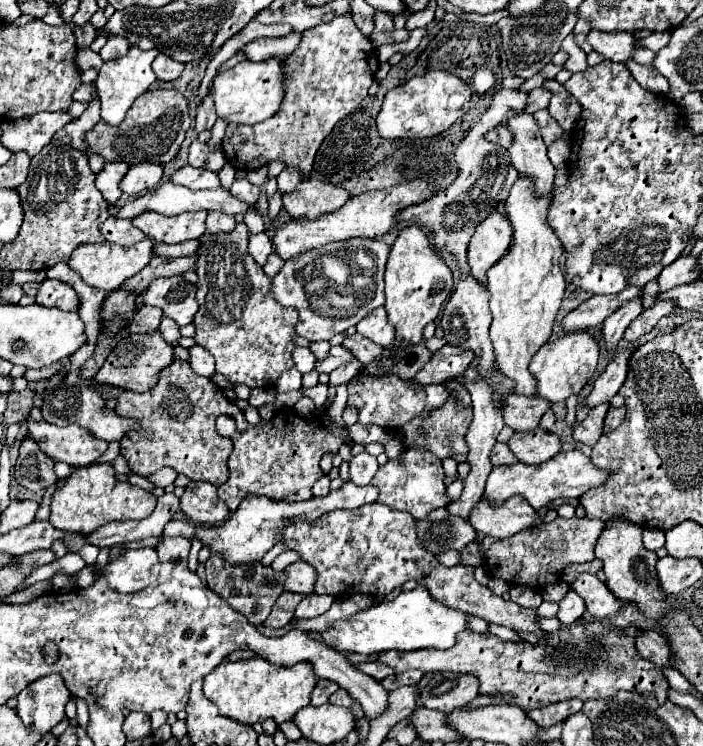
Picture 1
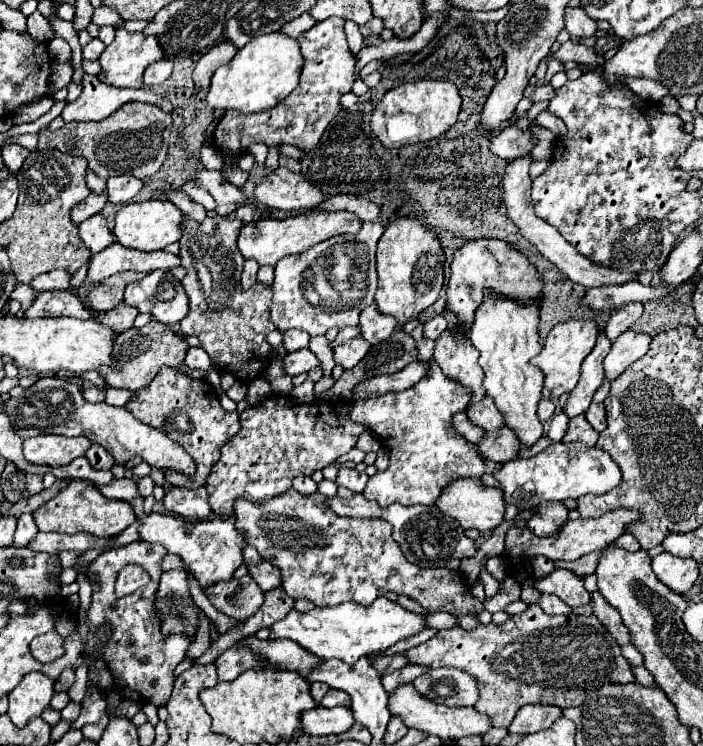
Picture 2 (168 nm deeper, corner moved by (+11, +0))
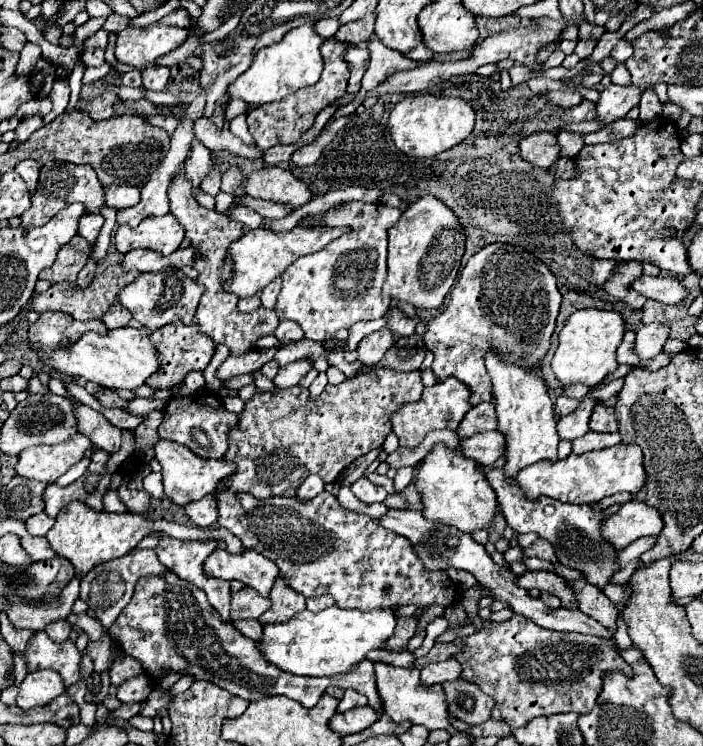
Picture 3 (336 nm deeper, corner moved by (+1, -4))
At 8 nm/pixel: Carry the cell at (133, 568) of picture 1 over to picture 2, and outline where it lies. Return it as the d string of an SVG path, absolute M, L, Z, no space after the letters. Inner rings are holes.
M126 564L116 578L116 596L122 598L126 594L132 594L134 590L148 584L148 580L150 576L148 572L144 572L144 568L140 568L138 564Z

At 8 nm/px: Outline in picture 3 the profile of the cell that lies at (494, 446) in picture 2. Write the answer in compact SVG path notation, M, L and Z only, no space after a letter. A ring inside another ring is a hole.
M498 430L478 432L478 436L462 440L462 454L488 468L504 454L504 436Z

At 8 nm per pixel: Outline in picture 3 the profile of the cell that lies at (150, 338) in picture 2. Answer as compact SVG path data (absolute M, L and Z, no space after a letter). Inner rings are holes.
M196 322L192 324L168 324L156 332L150 334L150 340L154 342L158 350L158 360L160 360L160 372L148 380L148 386L152 388L172 388L174 384L182 382L182 378L192 372L192 370L204 370L214 354L214 342L210 336L206 336Z

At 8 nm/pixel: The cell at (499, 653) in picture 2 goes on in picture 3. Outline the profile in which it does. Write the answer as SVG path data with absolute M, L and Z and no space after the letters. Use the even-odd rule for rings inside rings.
M518 614L454 642L464 646L464 652L456 656L462 664L462 678L492 696L496 700L492 718L504 720L512 728L536 716L558 712L588 714L602 690L604 672L620 670L628 676L632 674L632 668L614 650L612 640L578 632L550 632Z

